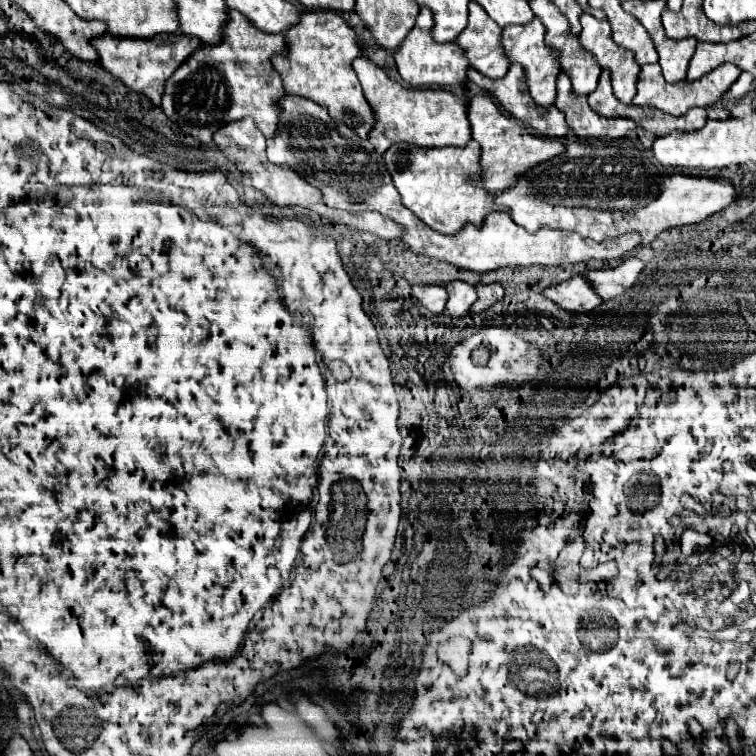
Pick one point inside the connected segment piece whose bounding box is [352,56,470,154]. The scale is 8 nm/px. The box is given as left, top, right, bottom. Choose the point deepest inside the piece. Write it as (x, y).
(430, 118)

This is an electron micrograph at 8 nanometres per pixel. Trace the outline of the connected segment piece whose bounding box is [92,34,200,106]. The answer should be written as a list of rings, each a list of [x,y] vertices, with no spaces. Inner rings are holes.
[[[168,34],[156,36],[156,40],[140,40],[140,38],[120,38],[120,36],[98,36],[92,40],[92,46],[98,52],[96,64],[118,78],[132,92],[144,94],[154,106],[160,106],[160,96],[164,92],[164,82],[172,76],[172,72],[200,46],[200,40],[184,34]]]

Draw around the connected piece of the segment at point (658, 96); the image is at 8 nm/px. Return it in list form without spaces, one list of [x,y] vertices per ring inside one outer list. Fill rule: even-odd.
[[[648,64],[648,66],[642,66],[640,74],[638,74],[638,92],[634,96],[634,104],[638,106],[652,106],[652,108],[658,108],[662,112],[668,112],[668,114],[674,114],[674,116],[680,116],[684,112],[688,112],[690,108],[694,106],[712,106],[734,82],[736,78],[742,74],[740,68],[736,68],[734,64],[722,64],[718,68],[714,68],[712,72],[708,72],[706,76],[702,76],[700,80],[696,82],[688,82],[688,80],[682,80],[682,82],[674,82],[674,84],[668,84],[664,78],[662,78],[662,72],[660,72],[660,64]]]

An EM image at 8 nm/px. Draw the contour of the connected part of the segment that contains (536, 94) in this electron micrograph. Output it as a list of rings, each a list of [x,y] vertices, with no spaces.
[[[534,18],[526,26],[506,26],[502,30],[500,42],[502,42],[504,54],[510,58],[510,62],[524,66],[526,84],[528,84],[528,92],[530,92],[532,100],[536,104],[540,104],[542,108],[550,108],[556,98],[556,78],[558,78],[560,66],[556,64],[556,50],[550,50],[544,46],[544,26],[540,24],[540,20]]]

